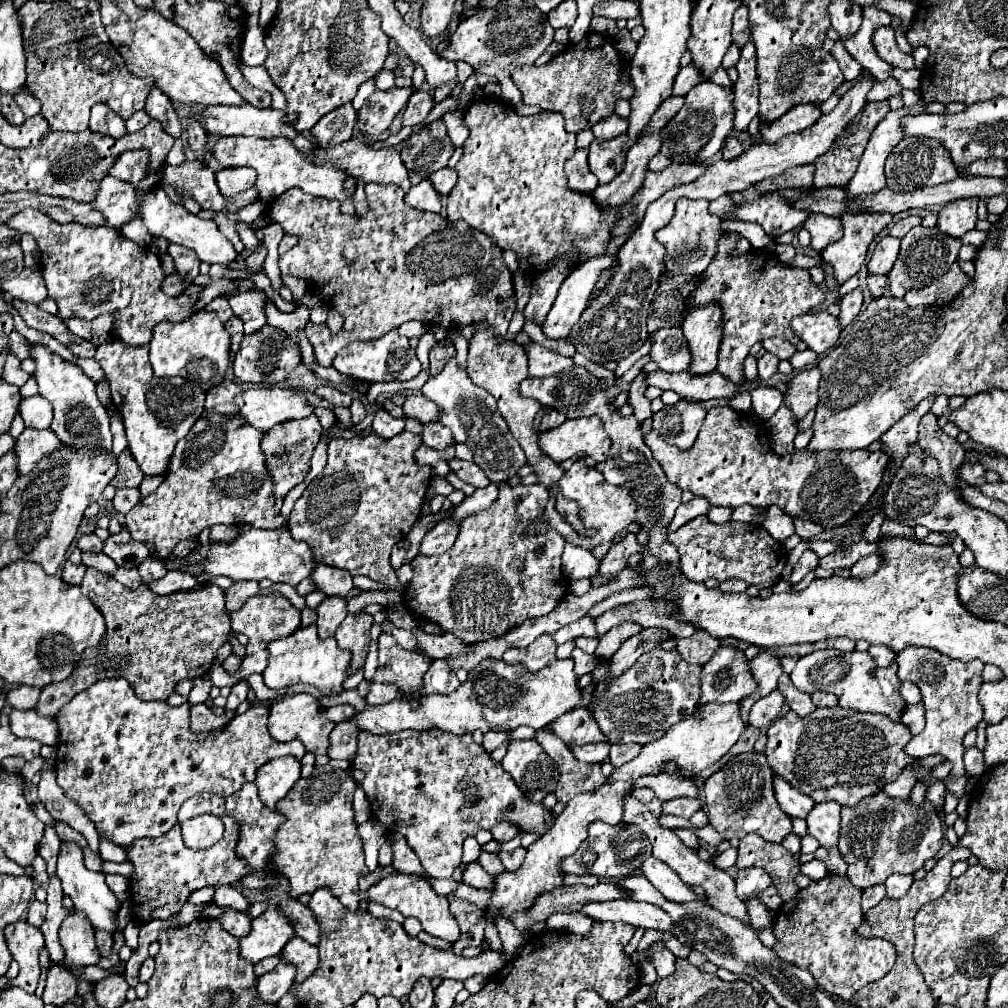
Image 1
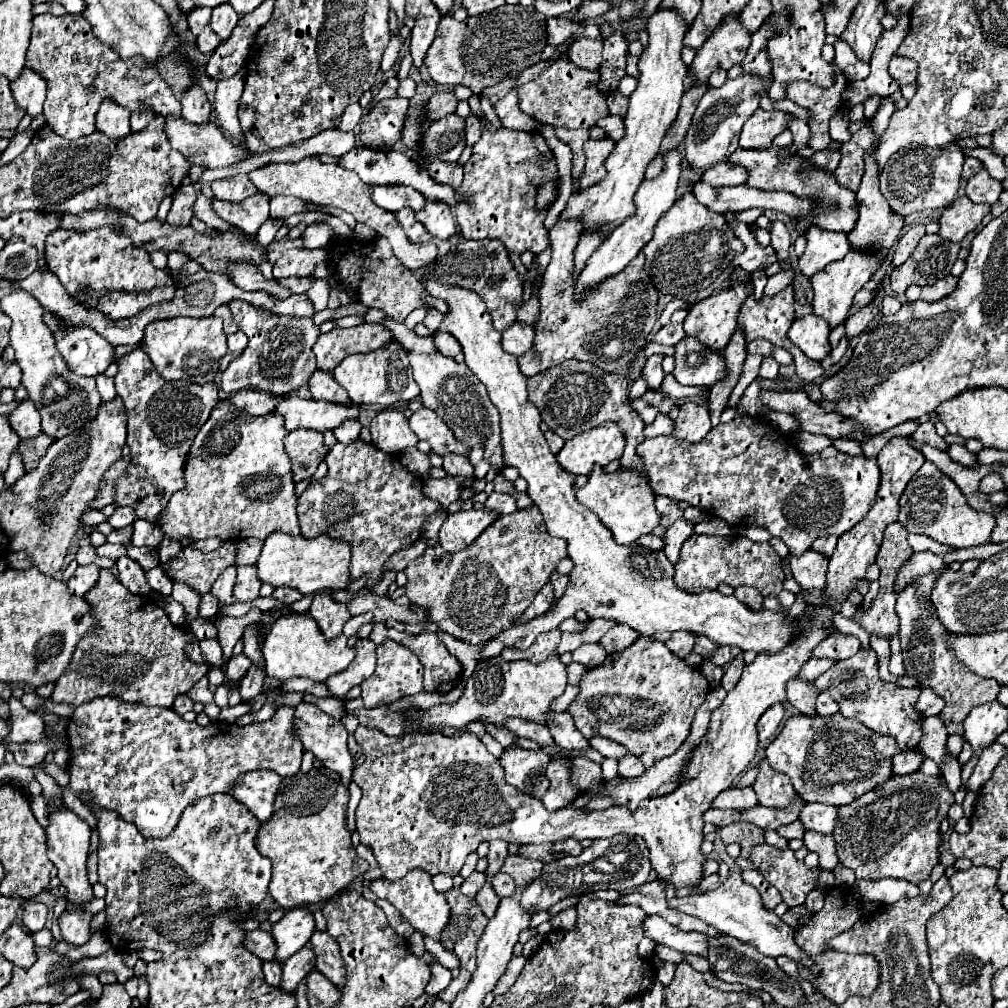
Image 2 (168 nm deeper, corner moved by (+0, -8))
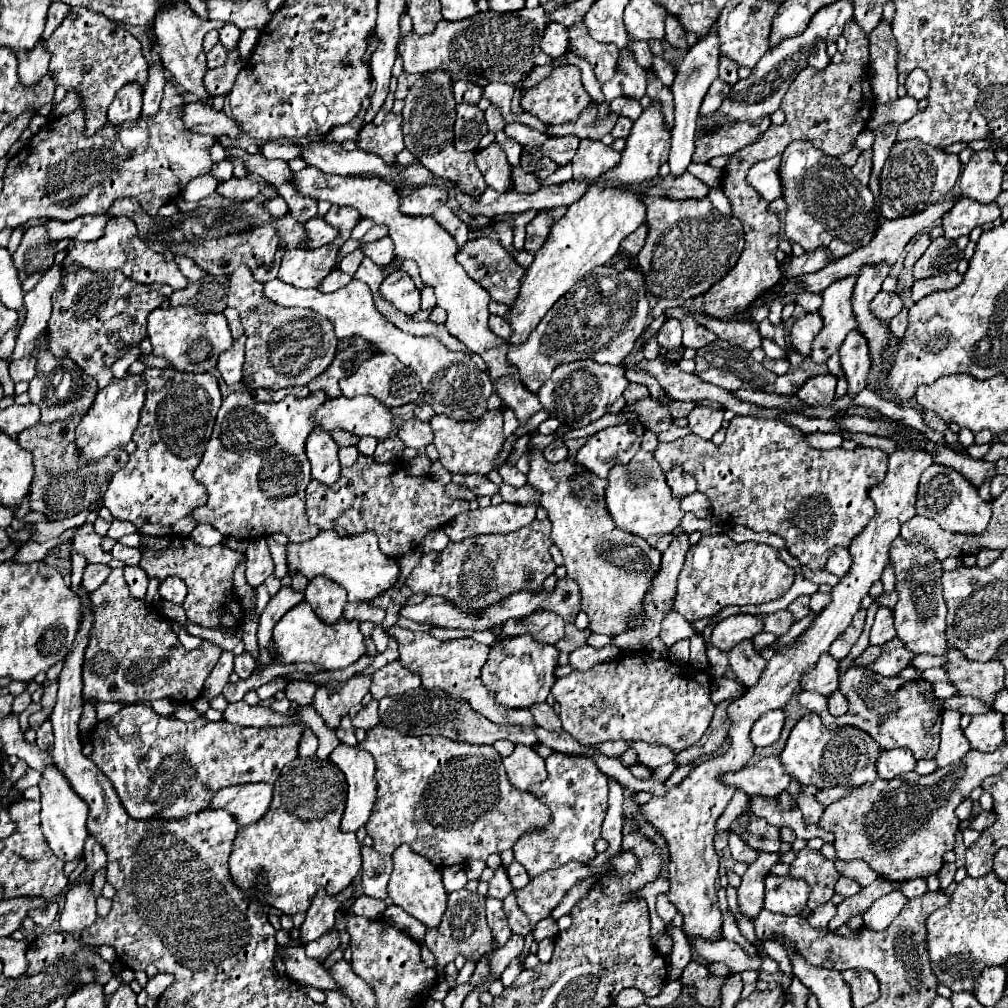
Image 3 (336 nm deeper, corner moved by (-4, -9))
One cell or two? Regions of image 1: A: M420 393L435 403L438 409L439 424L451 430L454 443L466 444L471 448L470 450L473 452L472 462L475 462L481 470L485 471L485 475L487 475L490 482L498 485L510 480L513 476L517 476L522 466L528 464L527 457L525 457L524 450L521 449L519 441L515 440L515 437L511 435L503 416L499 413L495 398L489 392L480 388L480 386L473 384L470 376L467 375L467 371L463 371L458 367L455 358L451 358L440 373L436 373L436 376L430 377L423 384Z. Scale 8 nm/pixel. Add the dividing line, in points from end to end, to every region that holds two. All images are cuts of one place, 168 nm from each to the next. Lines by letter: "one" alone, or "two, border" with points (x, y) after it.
A: one

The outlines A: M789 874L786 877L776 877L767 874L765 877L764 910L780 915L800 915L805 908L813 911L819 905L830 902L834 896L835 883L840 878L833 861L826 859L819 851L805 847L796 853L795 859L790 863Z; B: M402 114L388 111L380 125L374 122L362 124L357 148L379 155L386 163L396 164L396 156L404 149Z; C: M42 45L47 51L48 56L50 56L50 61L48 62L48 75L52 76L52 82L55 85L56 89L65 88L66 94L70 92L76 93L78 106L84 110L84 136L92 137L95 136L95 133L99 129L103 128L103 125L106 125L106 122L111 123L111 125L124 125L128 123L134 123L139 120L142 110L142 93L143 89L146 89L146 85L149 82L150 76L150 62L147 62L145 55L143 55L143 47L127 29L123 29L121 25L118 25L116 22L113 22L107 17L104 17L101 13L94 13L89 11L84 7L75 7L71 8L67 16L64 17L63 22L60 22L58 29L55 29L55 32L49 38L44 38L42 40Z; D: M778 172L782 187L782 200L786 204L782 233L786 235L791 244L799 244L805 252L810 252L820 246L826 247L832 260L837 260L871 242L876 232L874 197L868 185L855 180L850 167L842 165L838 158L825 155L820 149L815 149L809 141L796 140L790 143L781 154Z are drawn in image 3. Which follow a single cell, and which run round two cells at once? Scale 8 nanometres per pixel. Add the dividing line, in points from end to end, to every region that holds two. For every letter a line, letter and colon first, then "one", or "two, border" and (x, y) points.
A: two, border (788, 876), (802, 879), (806, 883), (809, 891), (806, 898), (806, 907)
B: one
C: two, border (142, 90), (135, 83), (125, 84), (114, 95), (107, 107), (108, 121)
D: one

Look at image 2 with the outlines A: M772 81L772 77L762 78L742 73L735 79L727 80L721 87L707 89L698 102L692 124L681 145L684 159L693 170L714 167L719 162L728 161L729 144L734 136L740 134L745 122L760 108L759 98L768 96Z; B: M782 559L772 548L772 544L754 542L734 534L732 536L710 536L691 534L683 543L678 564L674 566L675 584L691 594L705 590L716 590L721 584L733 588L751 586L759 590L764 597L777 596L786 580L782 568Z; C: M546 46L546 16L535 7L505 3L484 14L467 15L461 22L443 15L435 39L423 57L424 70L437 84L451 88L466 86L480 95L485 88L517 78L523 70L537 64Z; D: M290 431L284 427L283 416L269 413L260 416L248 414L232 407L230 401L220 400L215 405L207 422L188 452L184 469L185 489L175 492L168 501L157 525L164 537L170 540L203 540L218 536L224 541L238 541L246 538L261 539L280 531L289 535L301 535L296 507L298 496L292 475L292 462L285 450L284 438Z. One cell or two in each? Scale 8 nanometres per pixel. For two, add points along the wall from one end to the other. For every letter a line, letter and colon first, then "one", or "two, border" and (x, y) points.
A: one
B: one
C: one
D: one

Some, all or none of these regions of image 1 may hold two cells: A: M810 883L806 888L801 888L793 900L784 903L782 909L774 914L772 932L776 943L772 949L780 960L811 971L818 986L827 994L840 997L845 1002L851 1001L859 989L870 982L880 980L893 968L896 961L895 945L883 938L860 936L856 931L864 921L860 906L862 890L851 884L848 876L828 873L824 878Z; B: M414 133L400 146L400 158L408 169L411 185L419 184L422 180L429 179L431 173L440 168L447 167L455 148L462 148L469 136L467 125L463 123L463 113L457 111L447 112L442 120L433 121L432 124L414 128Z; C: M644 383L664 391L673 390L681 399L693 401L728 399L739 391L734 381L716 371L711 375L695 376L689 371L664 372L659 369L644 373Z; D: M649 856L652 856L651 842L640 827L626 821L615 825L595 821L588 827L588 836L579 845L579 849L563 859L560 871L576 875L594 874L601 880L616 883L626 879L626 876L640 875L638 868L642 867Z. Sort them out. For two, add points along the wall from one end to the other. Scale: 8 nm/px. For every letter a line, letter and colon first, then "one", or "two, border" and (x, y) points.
A: one
B: two, border (442, 120), (446, 134), (454, 148)
C: one
D: one

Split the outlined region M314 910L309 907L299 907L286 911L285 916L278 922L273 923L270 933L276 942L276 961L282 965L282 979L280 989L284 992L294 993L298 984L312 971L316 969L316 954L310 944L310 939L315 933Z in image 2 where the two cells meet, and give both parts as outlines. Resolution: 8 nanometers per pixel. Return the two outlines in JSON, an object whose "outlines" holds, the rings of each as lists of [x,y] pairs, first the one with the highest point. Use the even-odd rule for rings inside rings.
{"outlines":[[[[309,907],[295,908],[286,911],[281,920],[273,923],[270,933],[276,942],[276,961],[281,965],[305,944],[310,943],[316,931],[313,911]]],[[[307,943],[303,948],[295,952],[294,956],[285,960],[282,964],[282,979],[280,989],[284,992],[294,993],[298,984],[312,971],[316,969],[316,954],[312,944]]]]}

